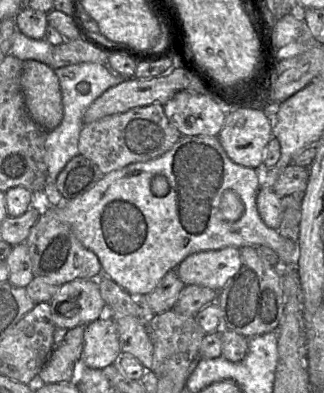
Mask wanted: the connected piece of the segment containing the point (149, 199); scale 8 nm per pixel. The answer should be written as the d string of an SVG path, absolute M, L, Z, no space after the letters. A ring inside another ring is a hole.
M181 135L180 139L173 145L173 147L163 155L149 161L132 163L122 169L114 170L105 174L91 189L74 199L61 201L57 205L54 205L53 209L58 218L71 227L74 235L81 244L97 255L101 263L102 273L110 277L134 297L142 299L159 284L166 273L176 269L187 256L199 251L217 250L227 246L241 248L243 246L256 247L264 245L272 248L277 253L281 266L298 264L298 244L296 245L290 240L284 238L277 229L268 227L259 215L256 198L261 185L261 170L262 169L246 167L233 162L221 146L217 136ZM228 189L234 190L240 196L245 207L241 218L233 222L225 220L220 212L222 194Z

